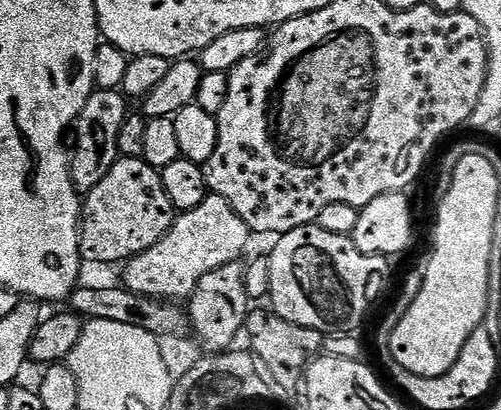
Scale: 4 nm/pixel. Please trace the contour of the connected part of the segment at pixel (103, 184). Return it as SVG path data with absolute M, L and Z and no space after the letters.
M118 157L116 164L95 184L95 188L84 195L83 209L81 212L81 257L89 262L118 262L124 264L129 259L147 252L173 226L175 211L171 200L167 200L167 192L163 188L163 180L159 171L153 166L148 166L144 158Z

